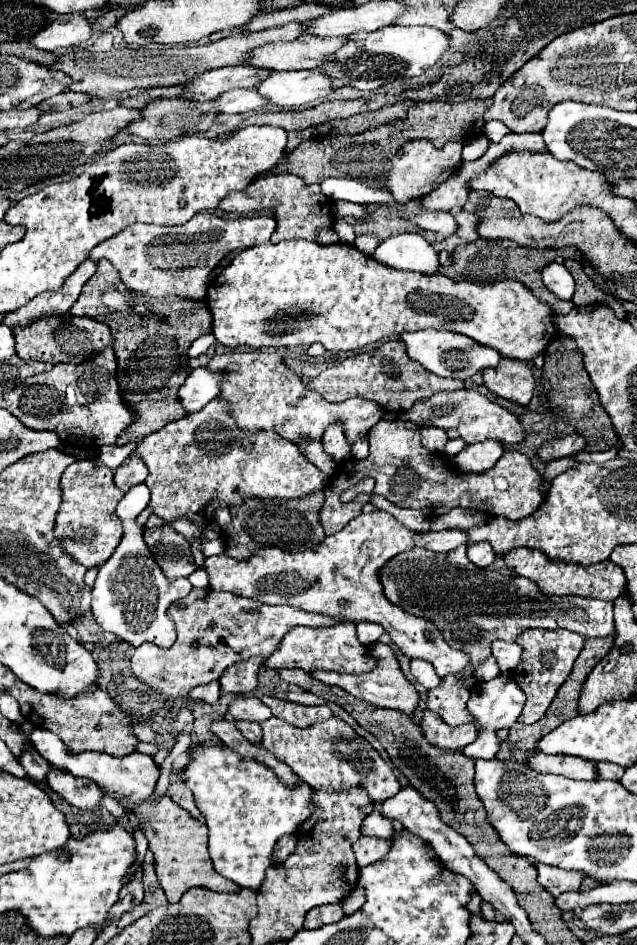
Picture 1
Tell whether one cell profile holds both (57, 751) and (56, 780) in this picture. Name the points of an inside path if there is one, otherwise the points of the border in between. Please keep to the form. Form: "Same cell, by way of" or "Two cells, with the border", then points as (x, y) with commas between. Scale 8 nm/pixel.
Two cells, with the border (50, 767), (79, 778), (88, 778), (92, 783), (97, 784), (100, 793), (103, 793), (104, 797)

